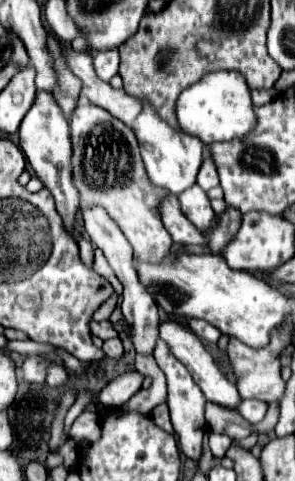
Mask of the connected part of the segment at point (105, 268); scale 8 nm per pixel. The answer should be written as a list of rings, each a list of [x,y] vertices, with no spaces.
[[[95,250],[95,266],[93,266],[93,270],[95,270],[97,274],[101,274],[105,280],[109,280],[109,284],[113,286],[113,290],[115,290],[117,294],[121,294],[121,292],[123,292],[121,282],[119,282],[119,280],[117,280],[117,276],[113,274],[113,270],[111,270],[109,262],[105,262],[105,256],[101,254],[101,250]]]

